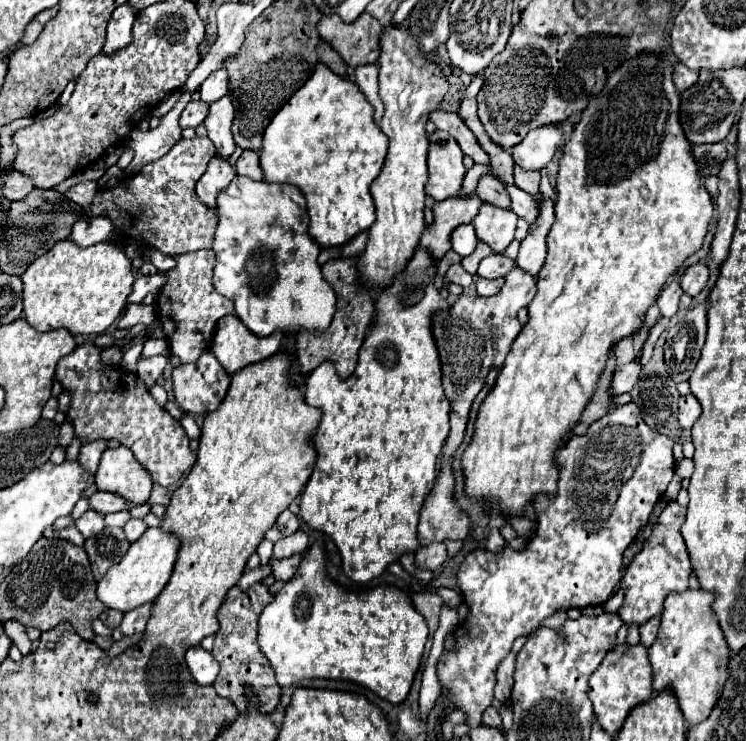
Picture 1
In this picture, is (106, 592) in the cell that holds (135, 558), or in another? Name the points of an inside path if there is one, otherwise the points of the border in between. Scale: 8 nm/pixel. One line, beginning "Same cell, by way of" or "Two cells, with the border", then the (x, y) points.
Same cell, by way of (128, 566)

